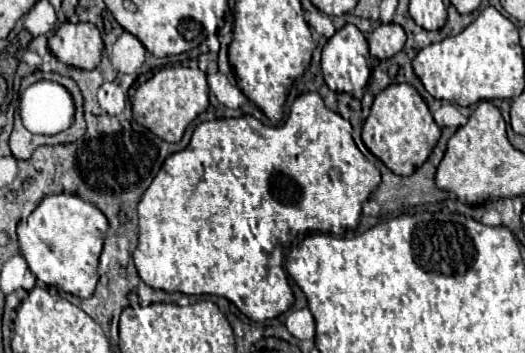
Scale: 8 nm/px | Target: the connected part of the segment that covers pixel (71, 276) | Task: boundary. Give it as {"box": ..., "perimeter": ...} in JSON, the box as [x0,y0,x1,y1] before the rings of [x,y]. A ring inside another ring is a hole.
{"box":[17,194,109,298],"perimeter":[[[53,194],[37,204],[25,226],[17,226],[17,236],[21,256],[41,284],[55,286],[79,298],[89,298],[99,280],[97,266],[107,230],[109,222],[97,206],[81,200],[77,194]]]}

